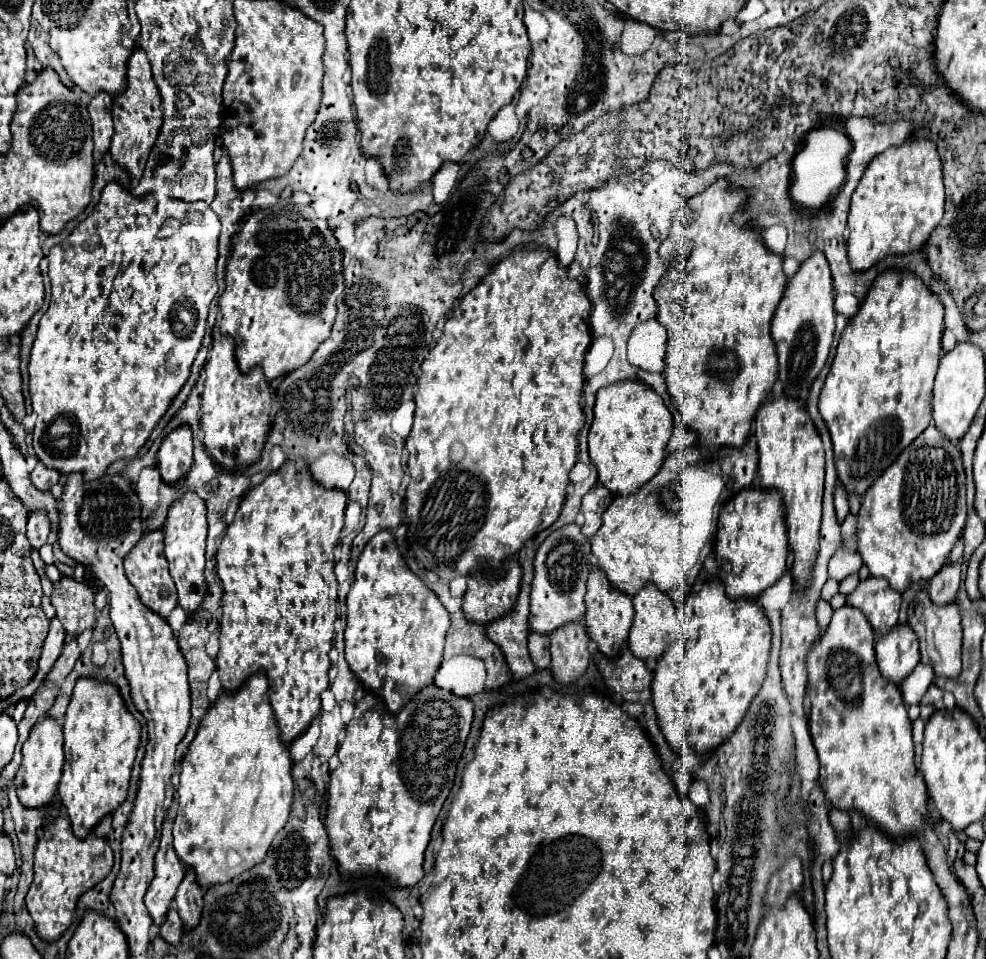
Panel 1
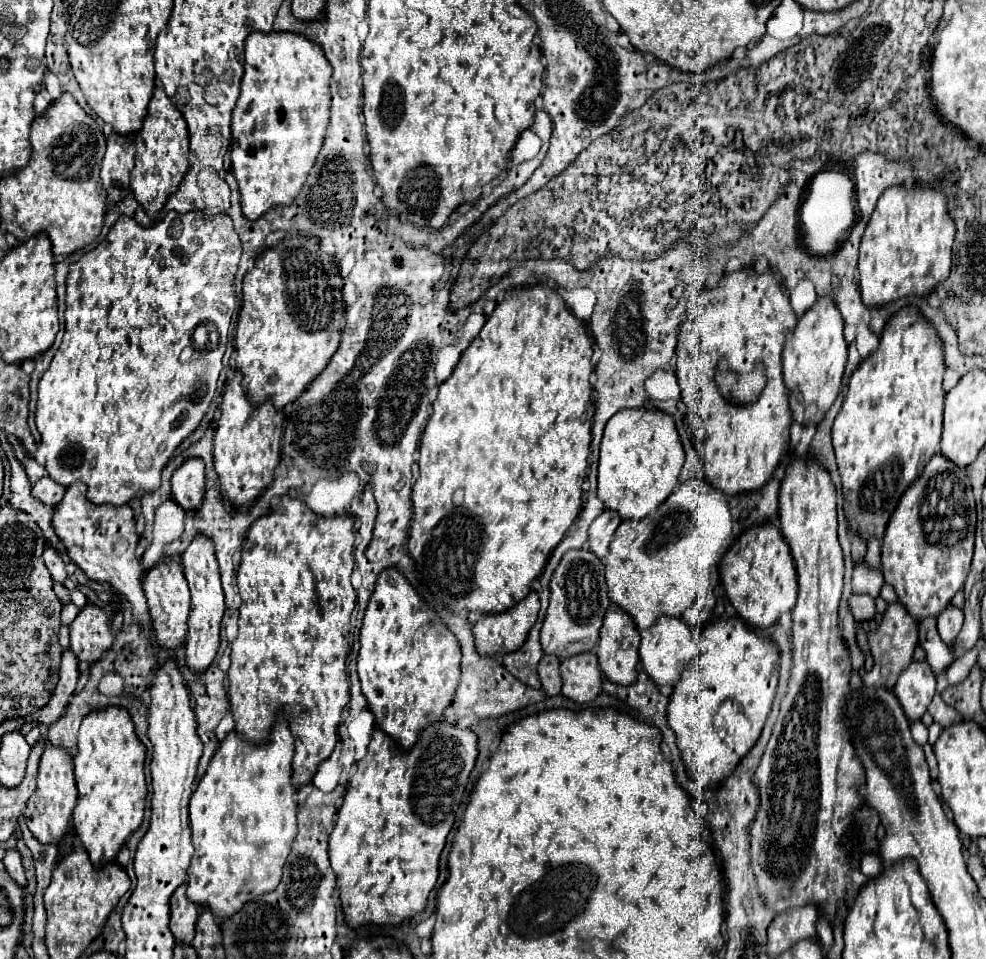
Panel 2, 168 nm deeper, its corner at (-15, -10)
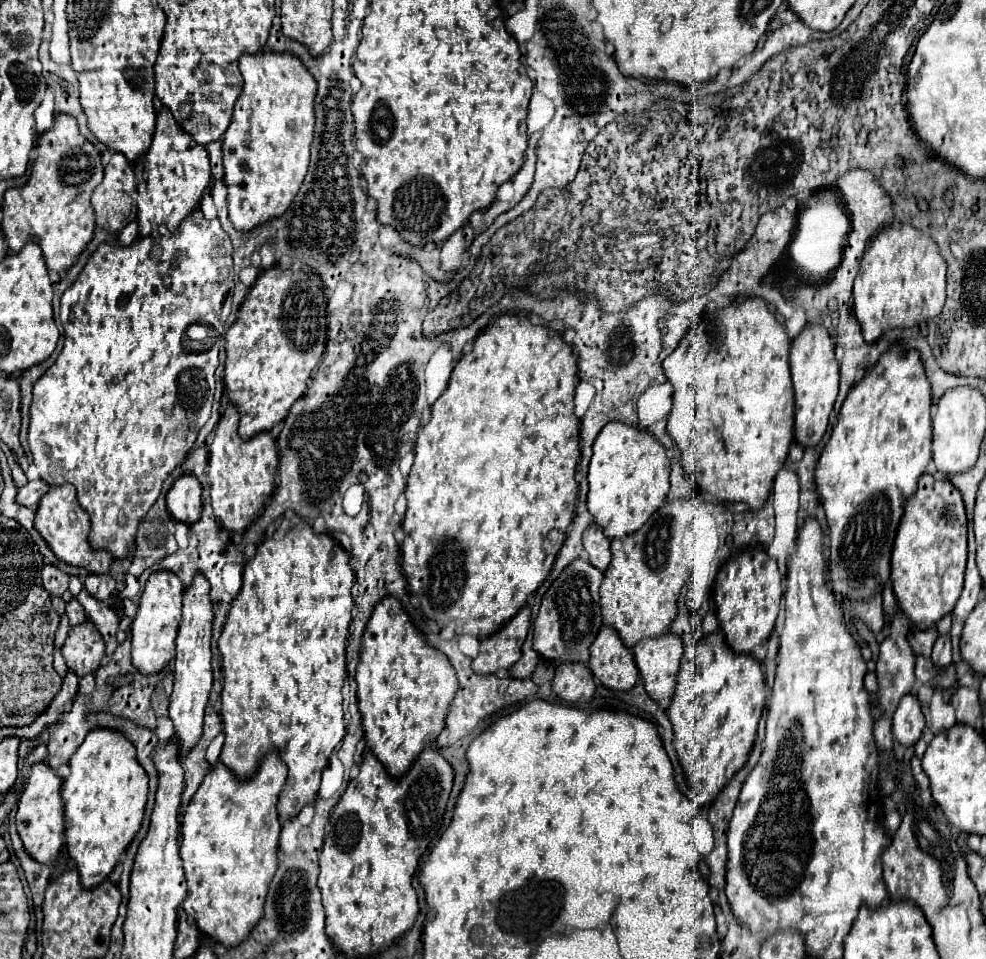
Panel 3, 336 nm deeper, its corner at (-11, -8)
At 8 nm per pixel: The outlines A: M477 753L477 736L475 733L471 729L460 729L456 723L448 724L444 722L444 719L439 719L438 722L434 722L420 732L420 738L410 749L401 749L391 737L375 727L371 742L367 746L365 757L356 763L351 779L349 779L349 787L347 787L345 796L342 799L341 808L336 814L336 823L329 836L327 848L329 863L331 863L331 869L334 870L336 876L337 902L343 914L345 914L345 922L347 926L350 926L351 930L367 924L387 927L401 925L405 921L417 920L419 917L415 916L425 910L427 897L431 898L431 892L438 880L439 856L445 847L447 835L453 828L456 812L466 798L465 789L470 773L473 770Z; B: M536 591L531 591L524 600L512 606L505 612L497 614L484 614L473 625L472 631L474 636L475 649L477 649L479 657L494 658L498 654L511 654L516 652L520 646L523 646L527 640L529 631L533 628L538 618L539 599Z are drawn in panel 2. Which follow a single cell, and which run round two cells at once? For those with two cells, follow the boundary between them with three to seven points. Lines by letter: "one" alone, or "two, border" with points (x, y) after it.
A: one
B: one

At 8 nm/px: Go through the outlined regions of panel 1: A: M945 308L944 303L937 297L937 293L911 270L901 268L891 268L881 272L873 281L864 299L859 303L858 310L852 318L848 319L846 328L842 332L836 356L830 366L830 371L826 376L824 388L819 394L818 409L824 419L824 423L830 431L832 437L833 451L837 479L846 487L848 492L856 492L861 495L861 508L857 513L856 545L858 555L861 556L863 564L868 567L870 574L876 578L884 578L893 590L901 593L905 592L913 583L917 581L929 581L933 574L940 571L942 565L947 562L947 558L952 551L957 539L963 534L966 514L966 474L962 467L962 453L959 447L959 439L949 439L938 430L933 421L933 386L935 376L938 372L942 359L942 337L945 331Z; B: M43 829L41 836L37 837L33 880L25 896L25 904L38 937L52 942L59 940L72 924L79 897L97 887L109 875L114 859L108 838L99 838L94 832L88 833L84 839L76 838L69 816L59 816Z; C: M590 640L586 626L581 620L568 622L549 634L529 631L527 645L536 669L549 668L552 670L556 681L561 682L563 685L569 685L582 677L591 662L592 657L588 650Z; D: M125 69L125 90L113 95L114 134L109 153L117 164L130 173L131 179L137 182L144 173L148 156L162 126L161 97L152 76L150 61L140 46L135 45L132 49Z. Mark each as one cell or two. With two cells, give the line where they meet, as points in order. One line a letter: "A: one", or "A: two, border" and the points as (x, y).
A: two, border (931, 421), (895, 459), (861, 495)
B: one
C: two, border (549, 634), (549, 651), (549, 667)
D: one

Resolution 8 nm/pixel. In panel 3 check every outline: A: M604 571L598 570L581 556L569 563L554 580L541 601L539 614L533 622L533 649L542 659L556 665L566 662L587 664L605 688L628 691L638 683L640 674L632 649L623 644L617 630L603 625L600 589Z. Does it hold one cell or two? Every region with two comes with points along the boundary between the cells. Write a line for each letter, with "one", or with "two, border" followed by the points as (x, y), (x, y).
A: two, border (602, 624), (588, 647), (589, 658), (587, 663)

